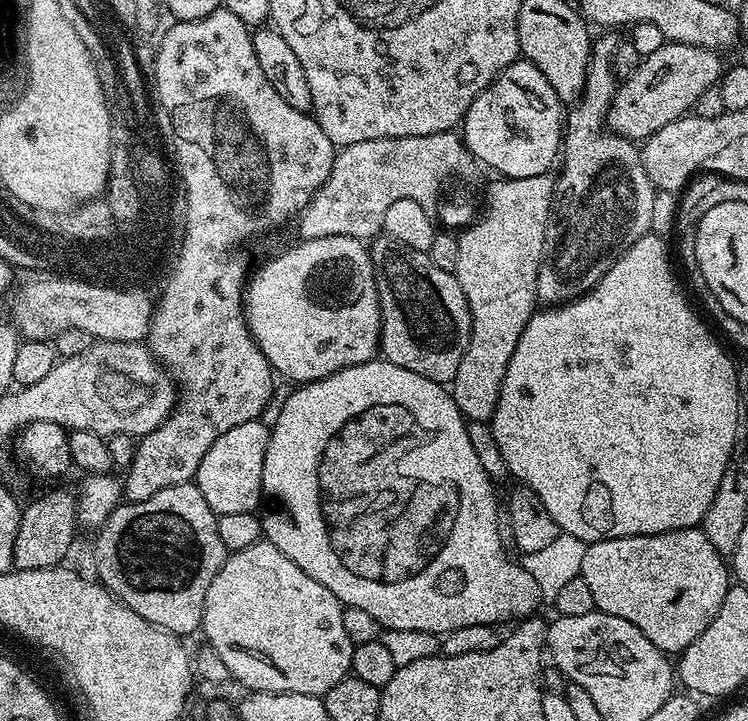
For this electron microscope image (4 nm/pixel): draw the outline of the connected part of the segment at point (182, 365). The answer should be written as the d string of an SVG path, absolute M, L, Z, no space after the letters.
M221 6L206 14L206 18L176 20L171 27L163 30L155 47L156 56L150 75L151 87L156 87L154 119L164 120L164 132L168 132L168 140L176 144L176 156L180 156L180 164L184 164L184 176L188 176L188 244L184 244L184 256L180 256L180 272L176 272L176 280L172 280L172 288L168 288L168 300L158 300L155 305L152 325L148 328L146 337L148 349L172 377L178 389L178 399L171 414L156 429L150 434L139 437L134 462L126 469L126 475L122 480L122 496L128 502L142 502L158 494L158 490L163 488L195 481L196 471L198 466L202 466L202 457L206 455L206 450L210 450L210 446L214 446L214 442L222 438L226 430L234 430L234 426L242 426L242 422L261 419L265 415L263 412L270 408L274 391L274 383L272 384L274 373L266 354L262 354L262 350L252 339L248 321L244 319L244 289L250 268L244 265L242 257L227 256L224 251L242 243L243 240L250 239L251 236L260 236L271 228L282 227L291 216L292 219L299 217L300 211L314 198L314 194L326 182L326 178L330 178L330 170L337 153L330 138L326 138L322 126L318 126L315 115L290 106L290 102L284 101L278 95L278 90L270 86L266 74L262 74L262 66L258 66L258 58L254 58L249 25L244 24L242 18L238 18L238 14L230 14L230 10Z

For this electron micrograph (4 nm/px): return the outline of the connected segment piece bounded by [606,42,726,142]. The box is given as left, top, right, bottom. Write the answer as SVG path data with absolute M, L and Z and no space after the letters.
M665 42L654 54L643 57L634 74L623 77L608 108L607 127L633 142L643 142L662 126L689 115L702 90L713 87L725 71L721 53L711 48Z

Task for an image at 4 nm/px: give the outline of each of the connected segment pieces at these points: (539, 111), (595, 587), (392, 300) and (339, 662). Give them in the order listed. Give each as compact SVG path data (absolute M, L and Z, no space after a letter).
M521 58L506 66L506 70L500 72L492 85L482 90L478 98L474 98L474 102L468 107L468 113L464 115L463 128L464 145L473 156L520 156L518 174L522 178L534 178L534 174L548 172L551 164L557 163L558 153L562 148L562 105L558 94L554 94L554 86L546 82L546 74L542 74L538 66Z
M700 526L659 532L657 536L593 540L580 571L599 611L626 618L665 654L683 652L714 622L730 587L728 576L730 580L725 557Z
M383 234L371 241L368 253L372 259L374 282L380 299L379 351L383 359L394 362L394 366L402 366L402 370L414 370L414 374L422 374L422 378L430 378L445 386L451 385L454 374L458 374L458 362L462 362L462 354L466 354L472 333L472 315L466 294L462 294L462 286L458 286L453 273L434 266L427 252L402 246L402 242L391 240Z
M262 538L254 546L246 546L246 550L231 553L218 570L218 574L214 574L214 582L210 582L210 590L206 590L202 636L208 639L205 641L215 650L218 658L222 658L222 662L226 662L229 677L233 681L236 679L238 683L245 684L245 689L254 692L293 692L294 694L310 694L323 698L331 688L338 686L338 682L342 682L345 676L352 671L354 646L350 642L350 638L346 638L346 630L342 626L344 610L345 605L341 604L339 598L334 594L330 594L330 590L326 590L326 586L322 586L322 582L307 576L293 560L286 558L286 554L282 554L282 550L278 550L278 546L274 546L268 543L267 539Z

